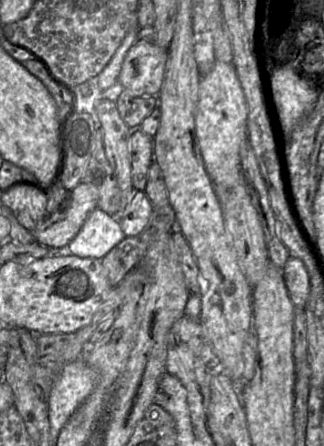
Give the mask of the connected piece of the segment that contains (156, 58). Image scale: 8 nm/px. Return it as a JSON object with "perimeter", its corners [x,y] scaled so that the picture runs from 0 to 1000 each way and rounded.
{"perimeter":[[[426,85],[386,126],[364,186],[417,215],[485,215],[515,139],[519,112]]]}

